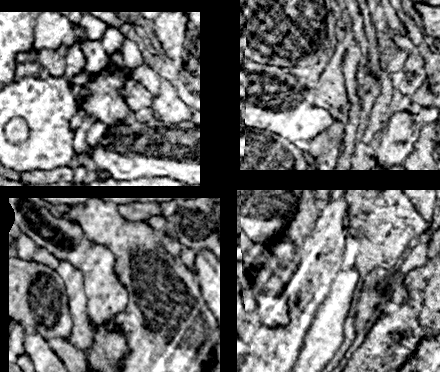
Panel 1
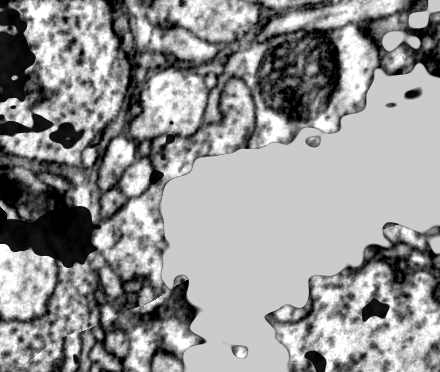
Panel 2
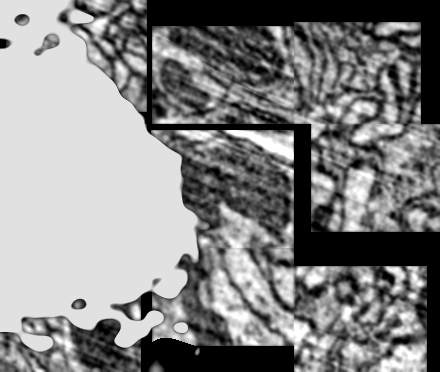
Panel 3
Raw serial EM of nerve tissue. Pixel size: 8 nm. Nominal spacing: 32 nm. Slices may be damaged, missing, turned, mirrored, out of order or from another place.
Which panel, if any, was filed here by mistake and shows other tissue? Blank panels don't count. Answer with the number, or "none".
2

